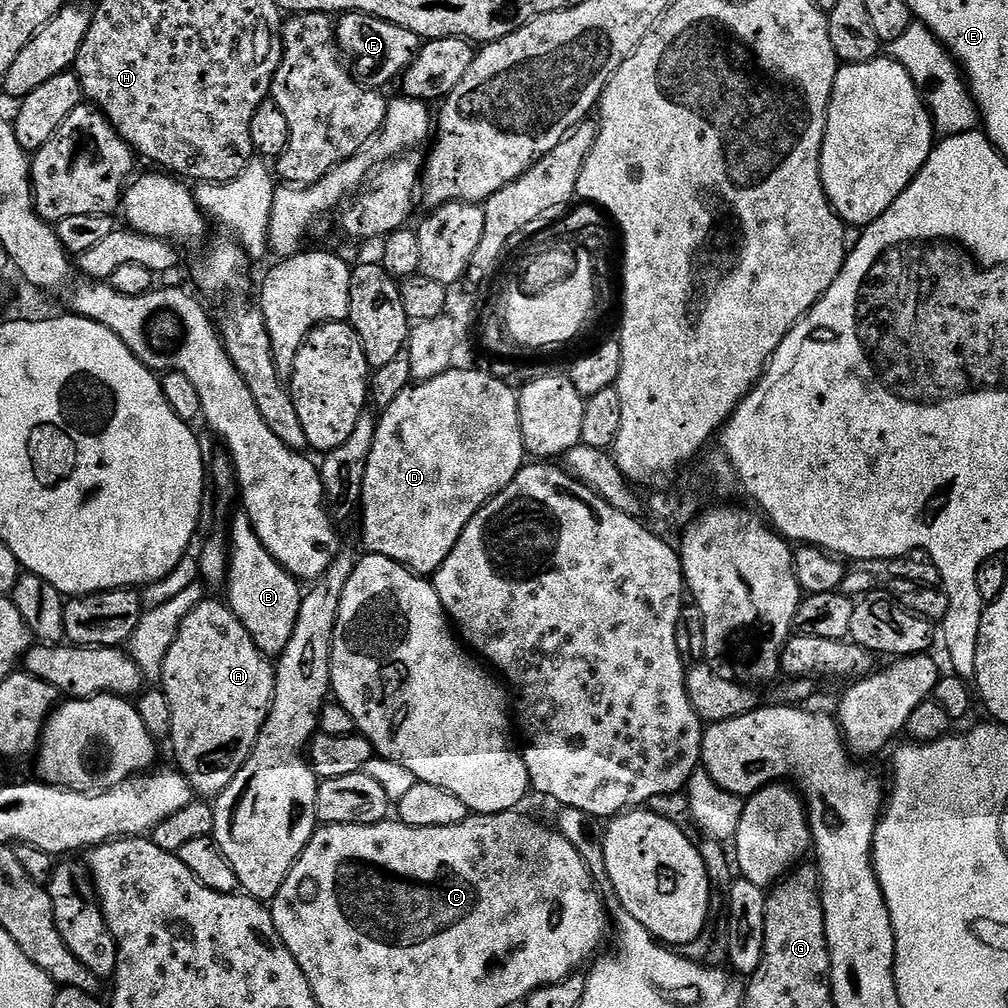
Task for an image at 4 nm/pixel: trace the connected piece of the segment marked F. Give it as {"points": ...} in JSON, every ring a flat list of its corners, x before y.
{"points":[[361,12,343,13,335,21,334,27,336,30,336,43,341,53,346,57,352,75,368,90,380,90,383,89,383,84,388,84,391,80,399,81,403,77,405,70,416,61,416,56,422,47,422,41,414,34,410,34,410,30,402,30,402,26,382,22,382,18,374,18]]}

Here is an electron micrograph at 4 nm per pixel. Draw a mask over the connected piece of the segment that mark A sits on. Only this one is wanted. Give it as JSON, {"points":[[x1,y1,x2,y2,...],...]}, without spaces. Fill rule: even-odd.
{"points":[[205,598,182,622,174,644,166,654,160,680,162,690,170,702,170,745,176,751,175,767,190,782,197,797,221,796,226,786,234,782,238,770,242,770,250,758,268,712,272,709,272,699,276,693,276,669,273,661,261,654,246,626,238,622,223,599]]}

